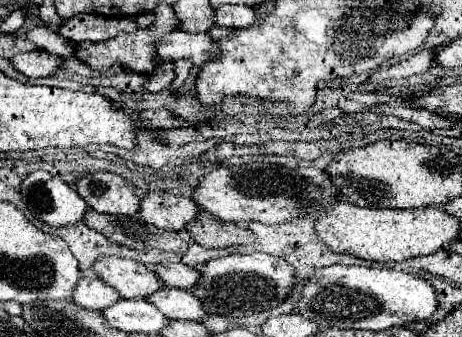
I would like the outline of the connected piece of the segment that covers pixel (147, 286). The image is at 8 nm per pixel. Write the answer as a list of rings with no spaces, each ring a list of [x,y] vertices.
[[[123,257],[97,259],[93,273],[101,281],[117,289],[123,299],[143,299],[145,295],[151,295],[163,287],[149,267]]]

